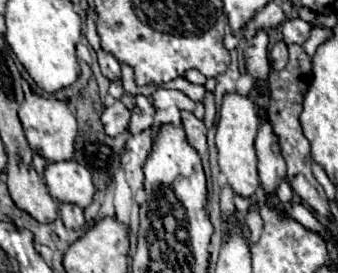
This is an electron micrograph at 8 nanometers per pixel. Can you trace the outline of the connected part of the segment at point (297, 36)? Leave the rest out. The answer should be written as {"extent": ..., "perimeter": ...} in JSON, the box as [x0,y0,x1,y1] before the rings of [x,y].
{"extent":[281,18,311,44],"perimeter":[[[295,18],[295,20],[285,20],[285,24],[281,24],[281,32],[287,44],[303,44],[309,38],[311,32],[311,24]]]}

